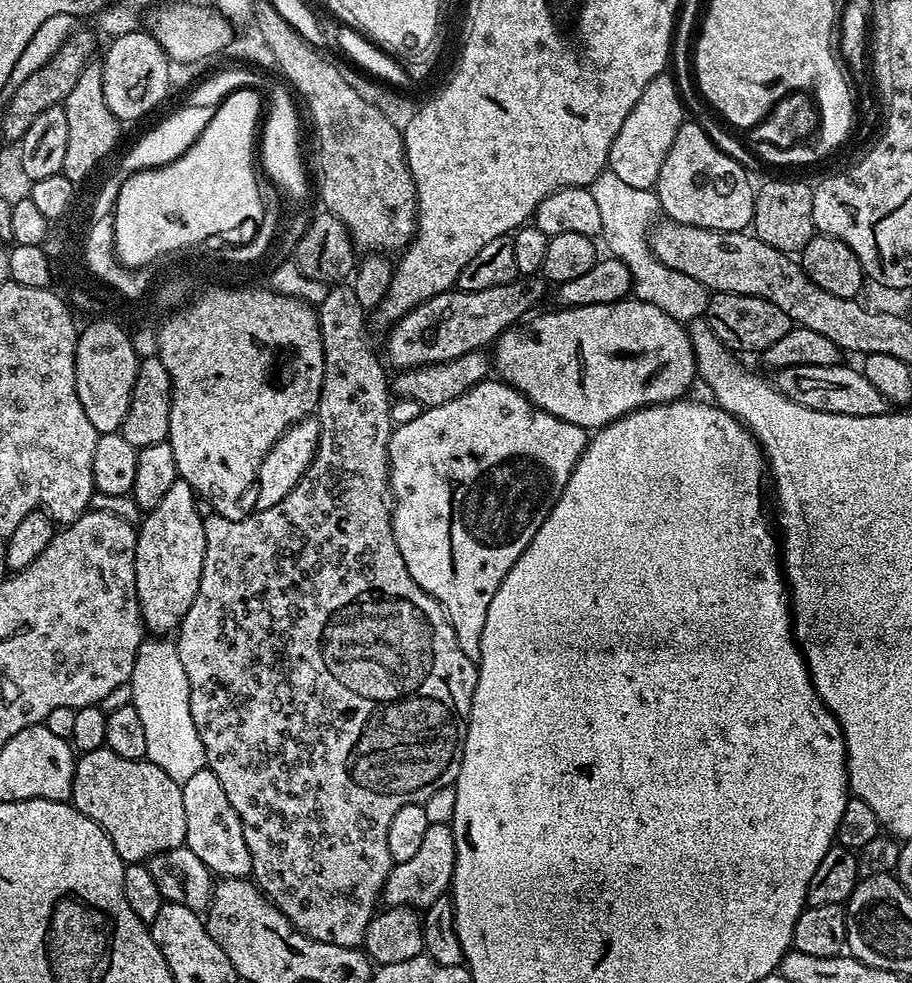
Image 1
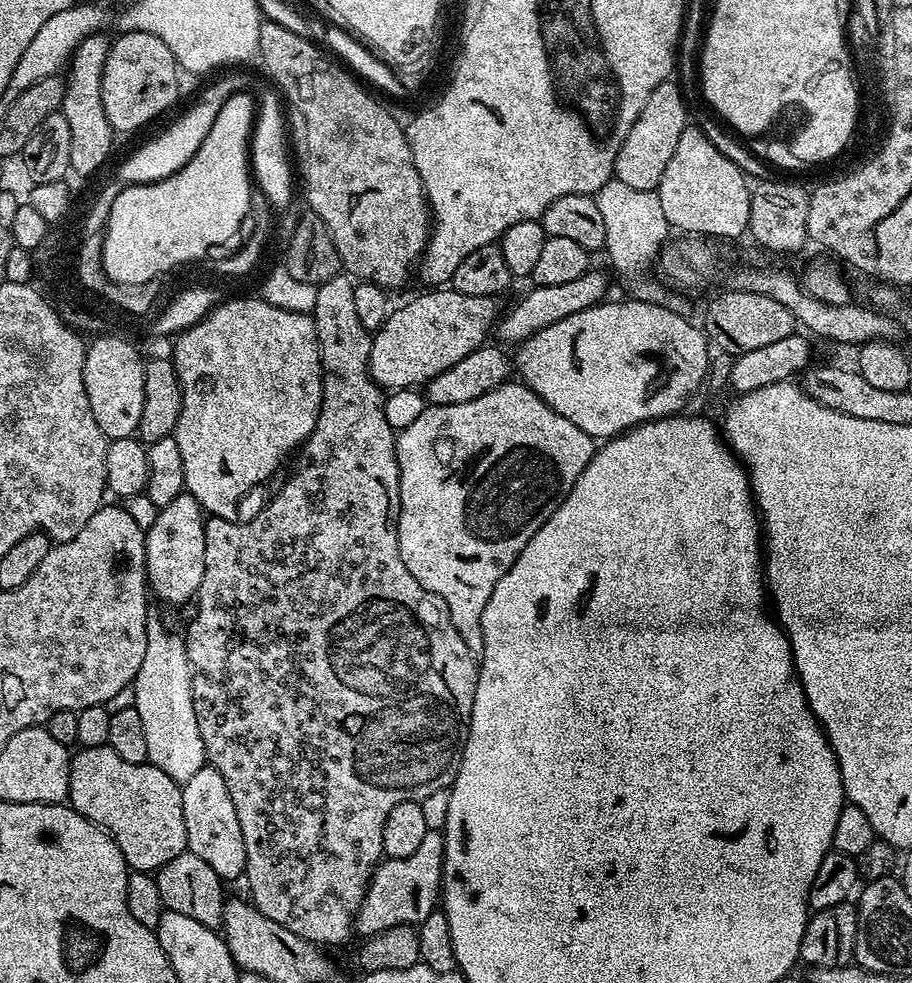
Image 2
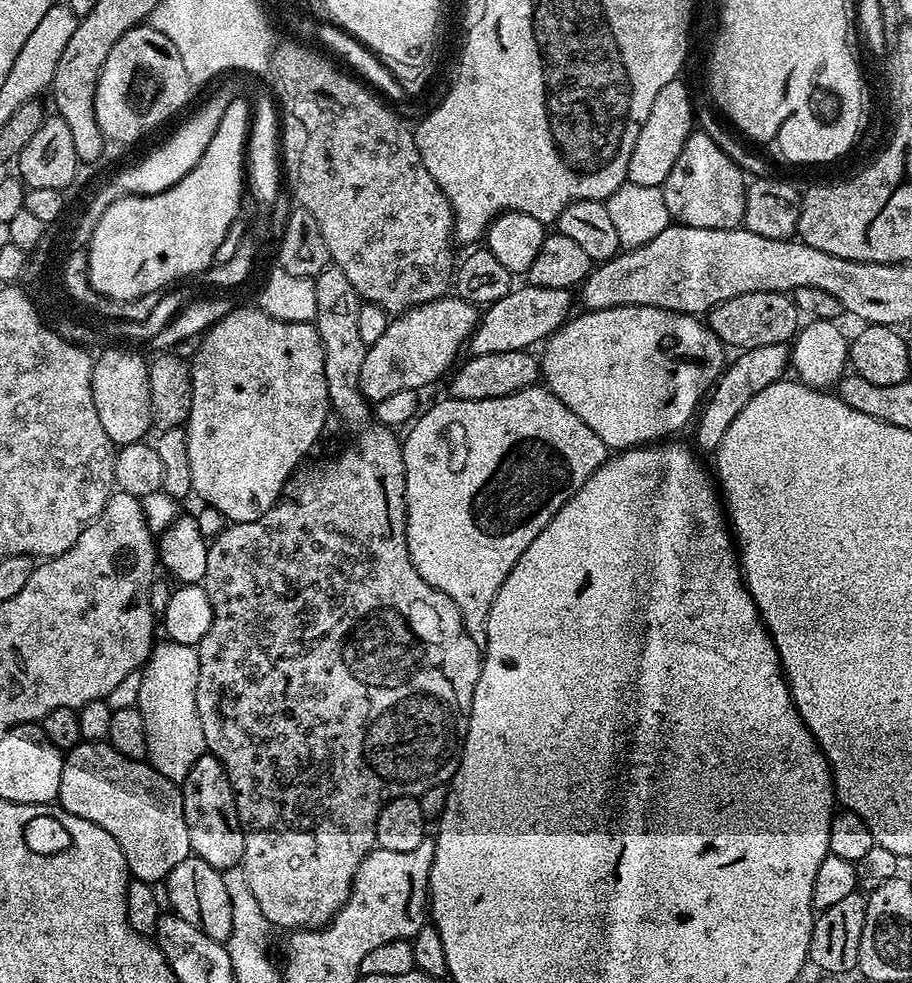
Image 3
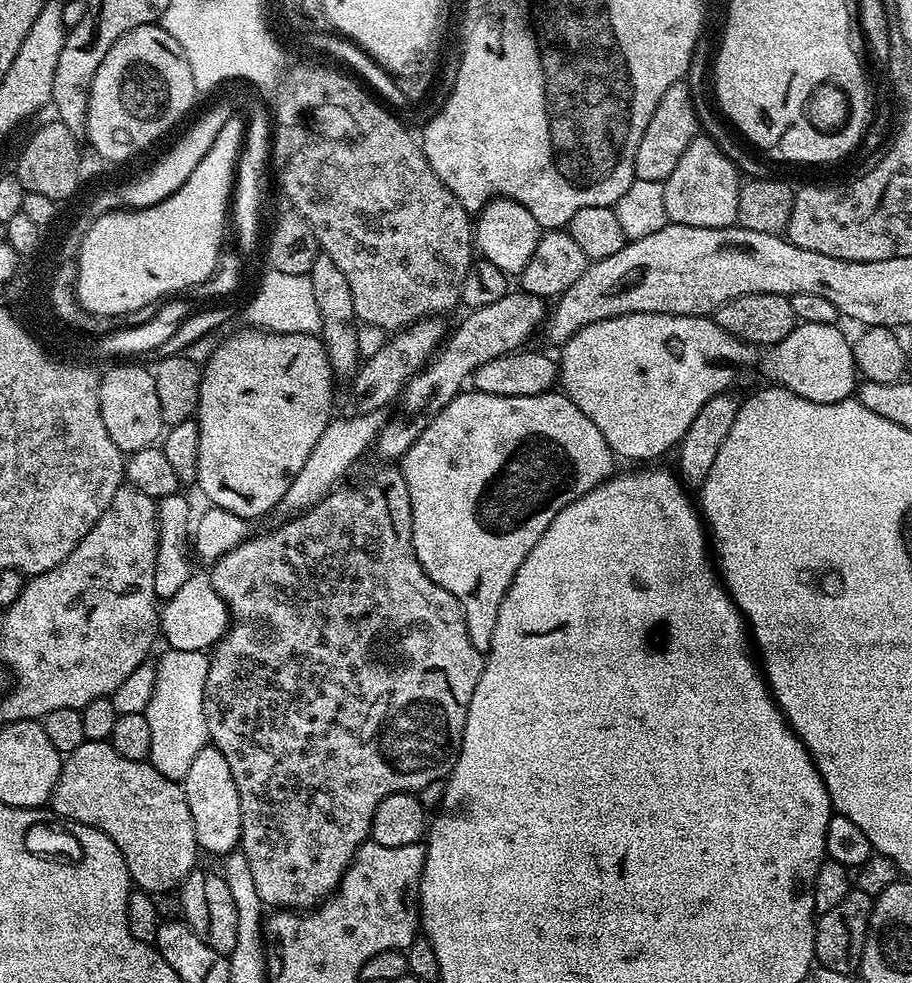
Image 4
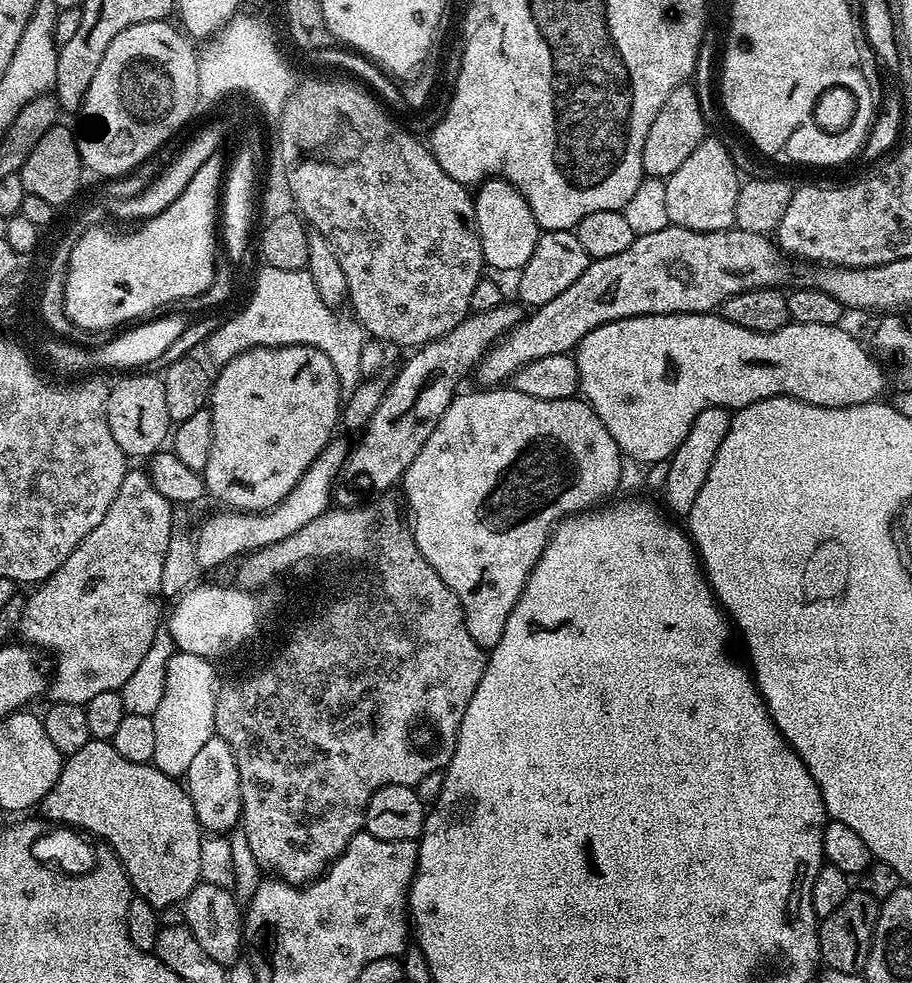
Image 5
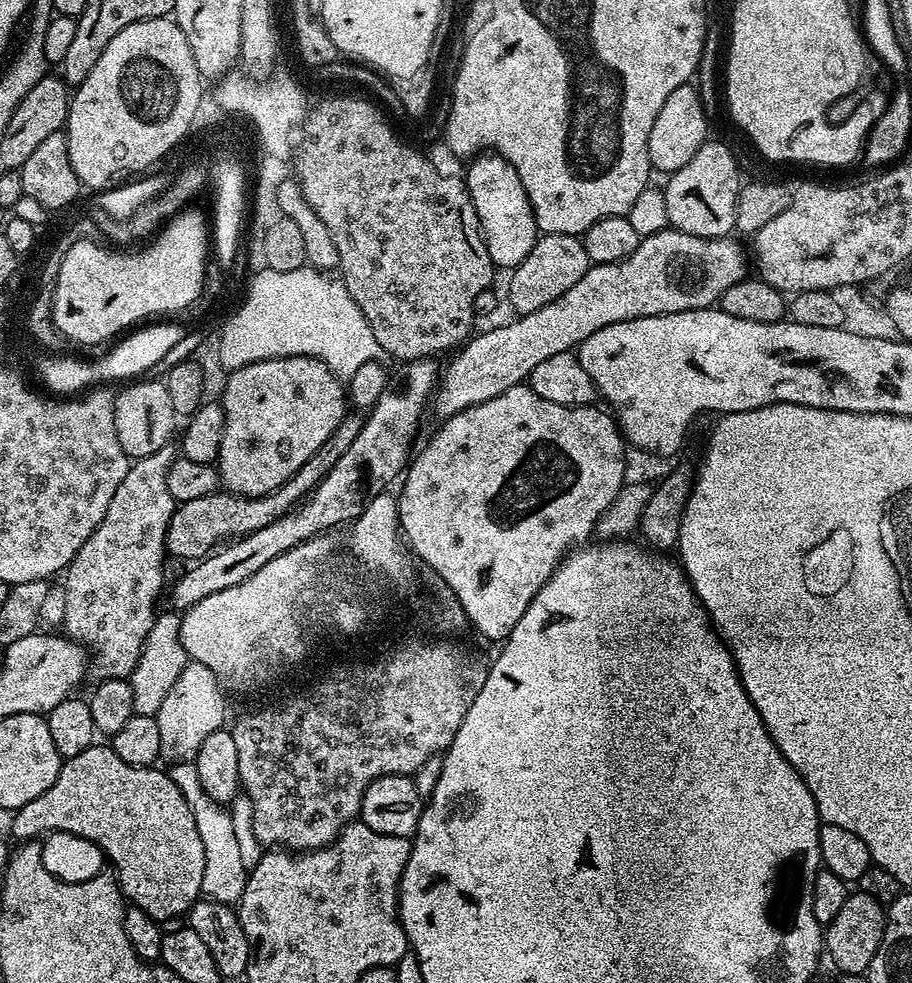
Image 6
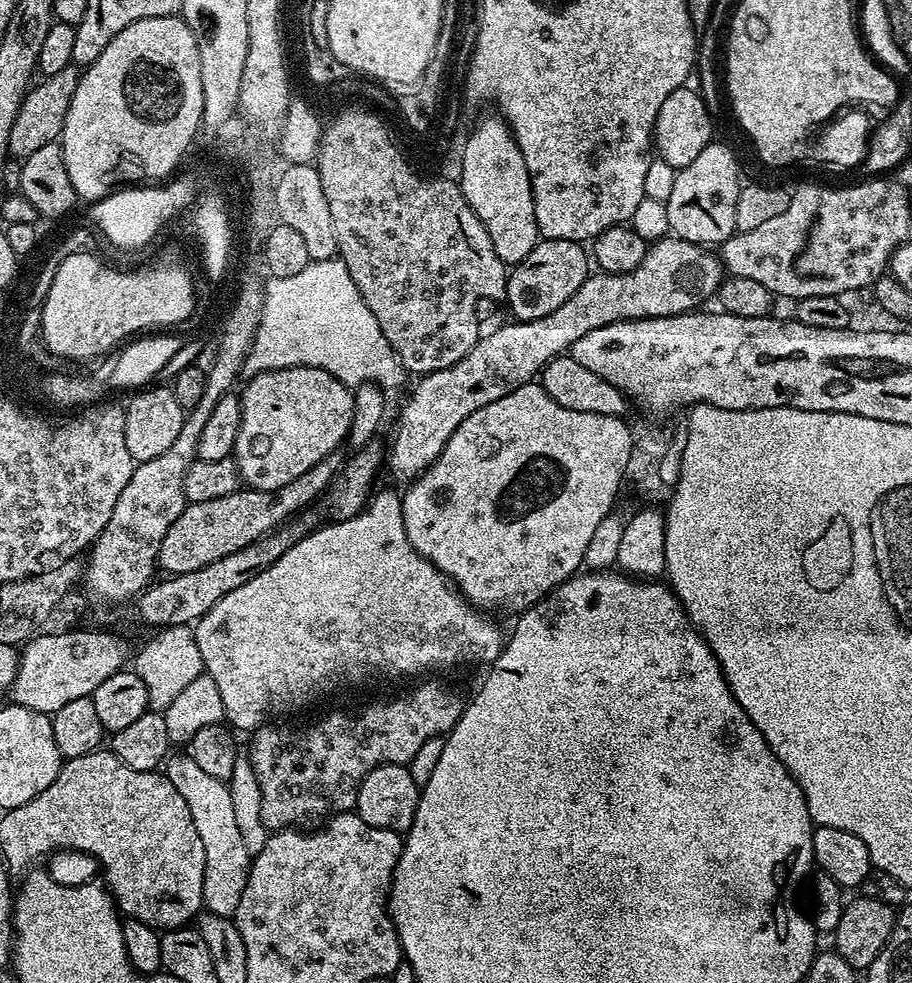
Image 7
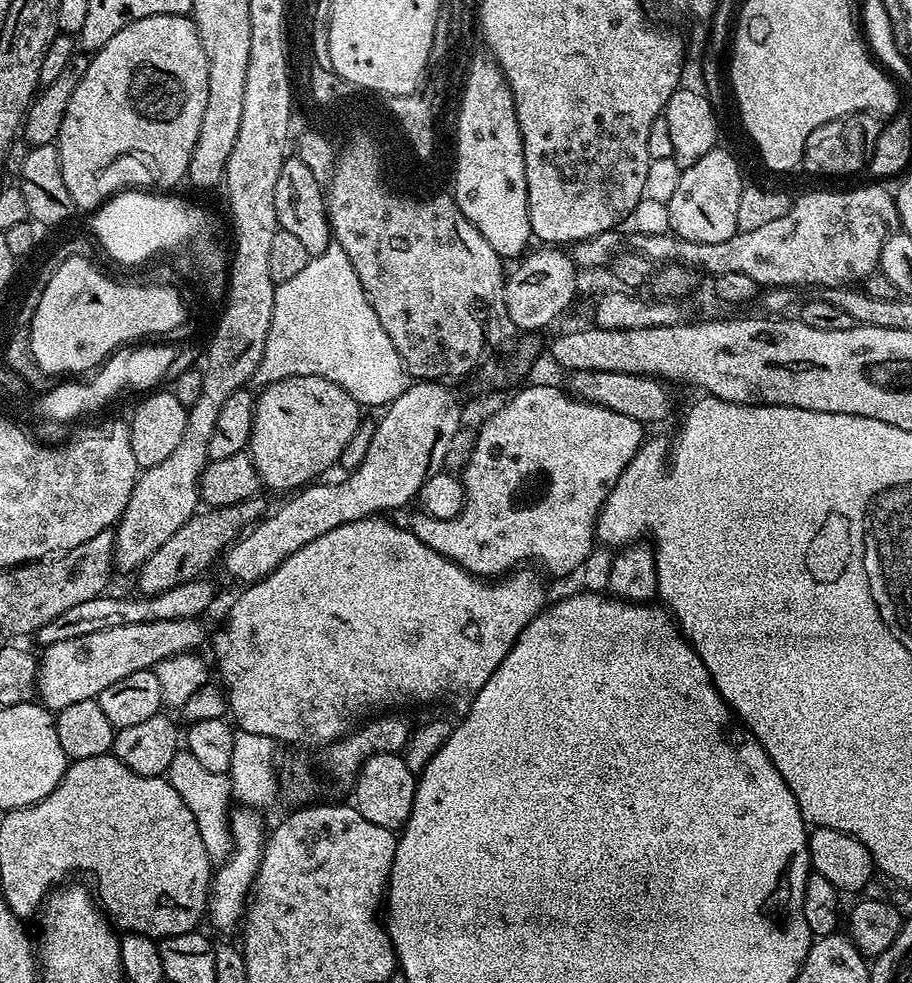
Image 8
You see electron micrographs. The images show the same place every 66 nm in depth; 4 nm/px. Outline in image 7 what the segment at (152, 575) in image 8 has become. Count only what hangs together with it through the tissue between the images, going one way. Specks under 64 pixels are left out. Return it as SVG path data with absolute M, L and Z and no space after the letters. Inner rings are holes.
M340 450L331 452L322 458L322 462L314 462L306 474L298 474L294 482L286 482L286 486L278 490L244 486L234 494L226 494L226 498L210 498L210 502L197 504L185 503L182 514L174 518L174 526L170 526L170 530L166 530L166 538L162 538L157 565L163 571L165 568L168 576L190 574L190 570L202 570L202 566L210 566L210 562L218 562L218 558L226 558L226 554L234 554L275 532L281 524L287 524L297 514L311 509L312 503L327 493L328 485L344 467L346 456L342 453Z

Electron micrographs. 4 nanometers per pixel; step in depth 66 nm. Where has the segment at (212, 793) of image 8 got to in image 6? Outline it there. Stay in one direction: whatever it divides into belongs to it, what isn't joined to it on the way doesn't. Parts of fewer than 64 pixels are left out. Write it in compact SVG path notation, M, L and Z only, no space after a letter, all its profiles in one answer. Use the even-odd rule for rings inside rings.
M173 763L167 769L168 777L182 790L186 806L194 814L194 826L198 826L198 838L202 838L202 854L206 854L206 870L202 870L202 893L207 899L223 904L239 905L242 890L246 890L249 869L242 866L242 854L233 831L231 814L225 805L214 802L198 778L195 763Z

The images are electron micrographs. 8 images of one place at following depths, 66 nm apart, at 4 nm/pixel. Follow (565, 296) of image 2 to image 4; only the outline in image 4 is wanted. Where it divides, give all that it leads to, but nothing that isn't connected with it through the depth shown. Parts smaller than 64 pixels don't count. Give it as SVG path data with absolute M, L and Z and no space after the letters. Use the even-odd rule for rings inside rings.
M510 290L505 296L498 298L498 302L471 309L467 315L453 332L451 329L436 355L408 379L408 385L400 393L400 409L394 412L388 425L377 434L374 441L374 452L376 450L384 462L396 462L406 455L410 446L414 446L418 434L422 434L430 421L454 397L460 395L478 366L486 366L486 362L494 358L521 351L527 345L524 343L535 332L537 335L538 329L545 323L546 300L543 296L535 296L523 290Z

